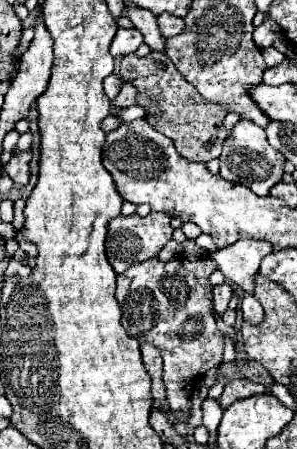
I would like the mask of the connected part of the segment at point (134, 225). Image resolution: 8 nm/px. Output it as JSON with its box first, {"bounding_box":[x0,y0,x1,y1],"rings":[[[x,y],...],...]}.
{"bounding_box":[106,213,172,273],"rings":[[[150,213],[148,217],[132,215],[124,217],[118,215],[108,223],[108,235],[106,235],[106,257],[116,273],[126,271],[132,263],[142,263],[144,259],[156,257],[162,247],[172,239],[172,225],[170,217],[164,213]]]}

